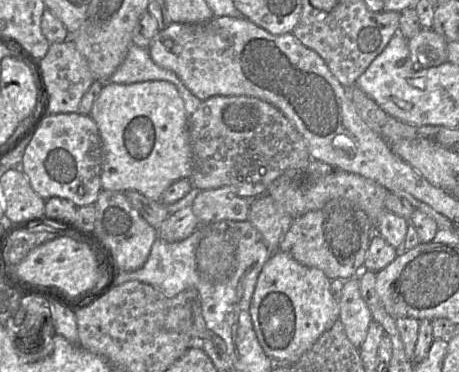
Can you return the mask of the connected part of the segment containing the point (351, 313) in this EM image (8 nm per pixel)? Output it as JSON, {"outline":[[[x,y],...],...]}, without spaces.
{"outline":[[[358,277],[344,281],[338,300],[340,315],[347,337],[357,348],[365,341],[370,323],[374,320],[371,311],[360,293]]]}

